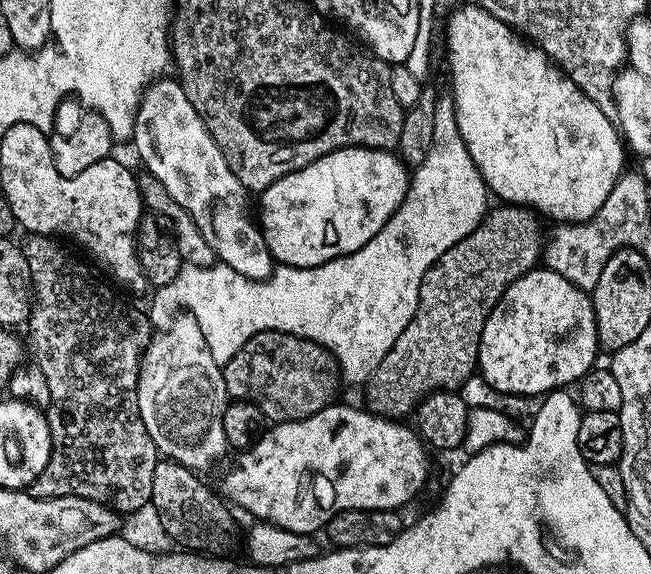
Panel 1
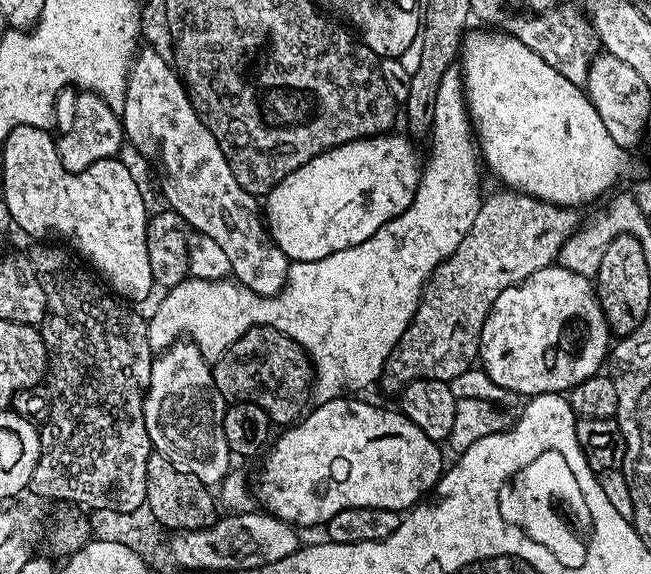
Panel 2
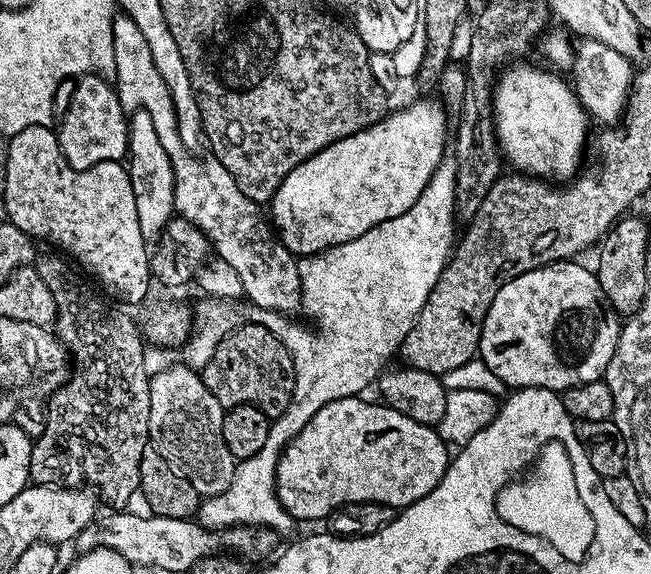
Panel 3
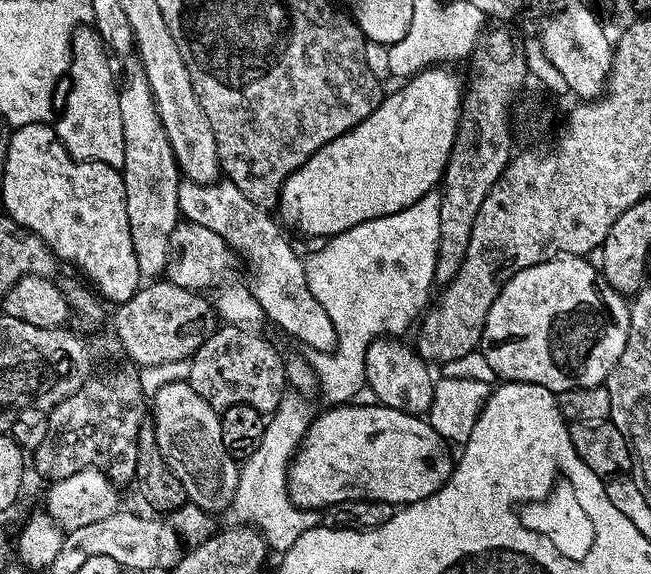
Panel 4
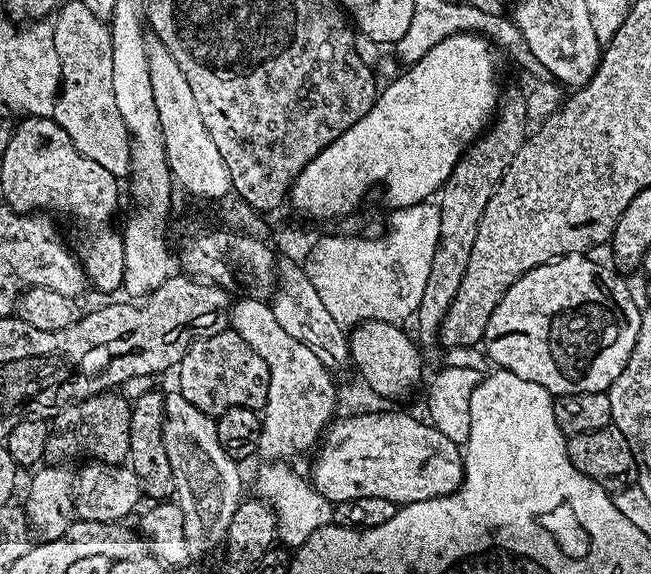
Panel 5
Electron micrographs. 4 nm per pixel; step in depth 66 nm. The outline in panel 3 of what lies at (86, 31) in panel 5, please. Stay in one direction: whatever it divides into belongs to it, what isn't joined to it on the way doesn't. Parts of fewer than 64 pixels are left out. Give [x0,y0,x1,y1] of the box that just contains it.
[58,74,128,172]

